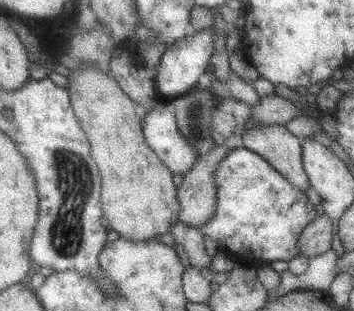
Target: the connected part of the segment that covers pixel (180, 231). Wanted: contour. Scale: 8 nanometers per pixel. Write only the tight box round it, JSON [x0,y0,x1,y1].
[170,221,229,284]

